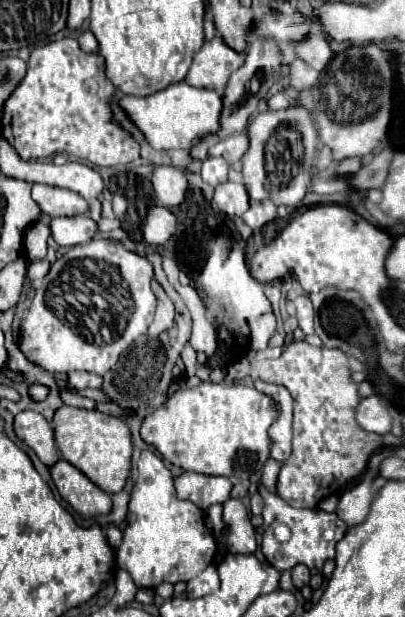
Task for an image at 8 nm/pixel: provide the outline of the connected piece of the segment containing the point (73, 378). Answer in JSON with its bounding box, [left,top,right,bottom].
[67,372,101,390]

